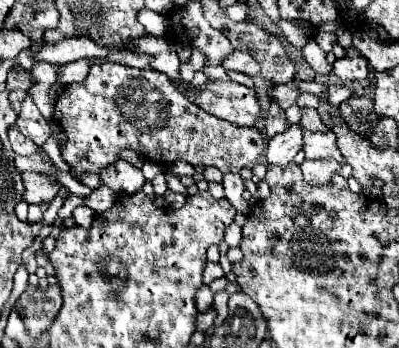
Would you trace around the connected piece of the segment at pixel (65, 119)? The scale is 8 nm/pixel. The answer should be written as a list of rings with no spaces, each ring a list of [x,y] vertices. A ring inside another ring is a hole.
[[[101,63],[91,65],[89,75],[81,85],[65,85],[55,103],[55,123],[67,135],[67,141],[61,145],[61,157],[69,163],[71,173],[81,181],[83,173],[99,173],[107,165],[119,159],[119,153],[133,149],[139,155],[171,165],[177,159],[183,159],[191,165],[213,165],[223,173],[239,173],[243,167],[255,165],[267,145],[267,139],[257,127],[237,127],[229,121],[221,121],[211,113],[205,113],[201,107],[191,103],[181,95],[181,91],[163,75],[153,69],[135,69],[119,63]]]

